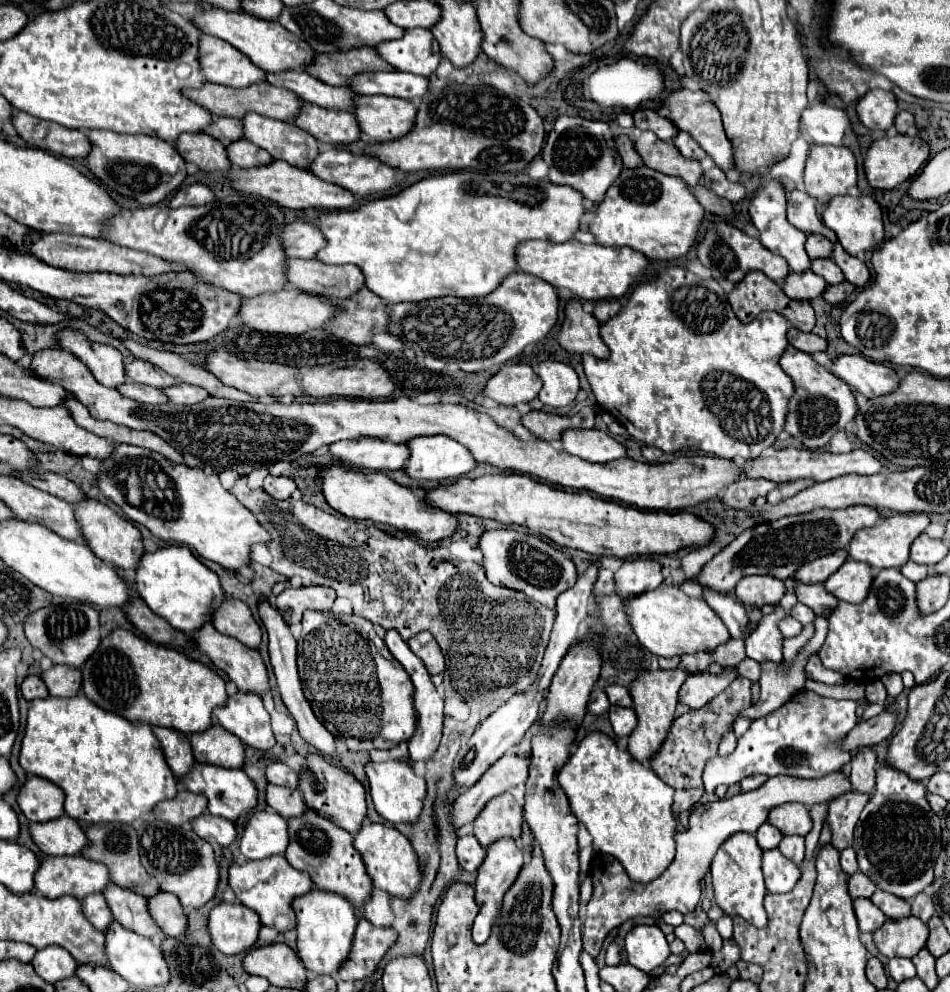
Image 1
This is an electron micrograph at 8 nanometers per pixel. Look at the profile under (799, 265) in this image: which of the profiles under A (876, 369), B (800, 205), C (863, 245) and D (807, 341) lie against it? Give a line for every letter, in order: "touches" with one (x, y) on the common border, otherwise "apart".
A: apart
B: touches (790, 222)
C: apart
D: apart

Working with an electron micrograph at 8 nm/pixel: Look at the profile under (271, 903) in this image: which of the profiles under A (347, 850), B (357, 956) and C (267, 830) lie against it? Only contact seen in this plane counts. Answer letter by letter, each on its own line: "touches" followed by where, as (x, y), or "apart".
A: touches (300, 870)
B: apart
C: touches (265, 857)

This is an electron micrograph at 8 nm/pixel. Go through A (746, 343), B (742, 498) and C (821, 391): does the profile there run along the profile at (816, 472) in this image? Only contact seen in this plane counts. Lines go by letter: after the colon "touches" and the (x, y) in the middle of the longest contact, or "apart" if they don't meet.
A: touches (753, 459)
B: touches (763, 477)
C: touches (815, 448)

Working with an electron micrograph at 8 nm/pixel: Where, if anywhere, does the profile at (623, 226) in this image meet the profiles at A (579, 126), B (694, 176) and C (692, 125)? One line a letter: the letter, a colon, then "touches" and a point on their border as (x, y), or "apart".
A: touches (611, 185)
B: touches (667, 175)
C: apart

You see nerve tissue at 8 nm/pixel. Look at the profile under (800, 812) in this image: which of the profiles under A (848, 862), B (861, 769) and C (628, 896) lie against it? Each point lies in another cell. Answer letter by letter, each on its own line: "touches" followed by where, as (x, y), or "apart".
A: apart
B: apart
C: touches (785, 803)

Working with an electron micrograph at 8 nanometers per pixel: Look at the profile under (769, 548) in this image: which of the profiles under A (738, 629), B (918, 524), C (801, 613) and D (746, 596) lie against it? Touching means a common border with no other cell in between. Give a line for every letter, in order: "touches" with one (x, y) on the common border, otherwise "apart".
A: touches (718, 591)
B: touches (860, 530)
C: apart
D: touches (757, 574)

